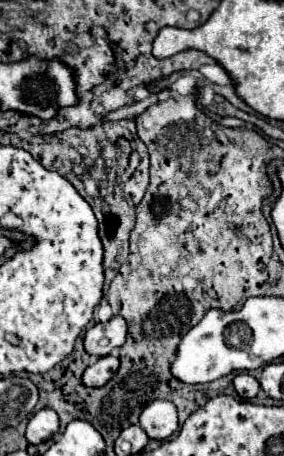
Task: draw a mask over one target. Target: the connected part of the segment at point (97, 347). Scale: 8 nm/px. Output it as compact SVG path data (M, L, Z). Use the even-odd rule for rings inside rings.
M113 316L109 322L95 324L91 330L87 330L83 344L89 356L101 358L119 348L125 342L125 334L127 334L125 320L121 316Z

